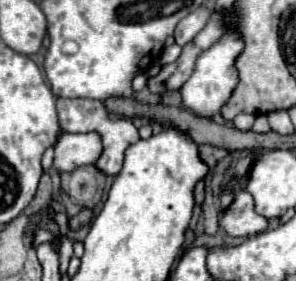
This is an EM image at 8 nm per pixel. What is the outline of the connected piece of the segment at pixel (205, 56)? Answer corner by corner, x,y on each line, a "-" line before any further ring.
226,32
214,46
210,46
210,50
202,52
196,60
196,68
194,74
190,76
190,80
180,88
182,100
184,100
184,108
192,110
198,116
212,116
218,114
222,104
230,98
236,82
238,82
238,74
234,68
234,60
238,58
238,54
242,52
244,42
236,32

